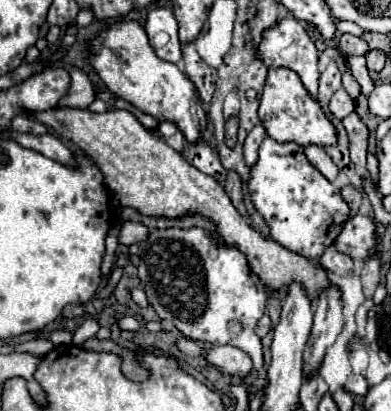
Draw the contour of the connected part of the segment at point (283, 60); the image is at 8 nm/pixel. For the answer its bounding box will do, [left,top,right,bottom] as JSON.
[259,16,319,98]

